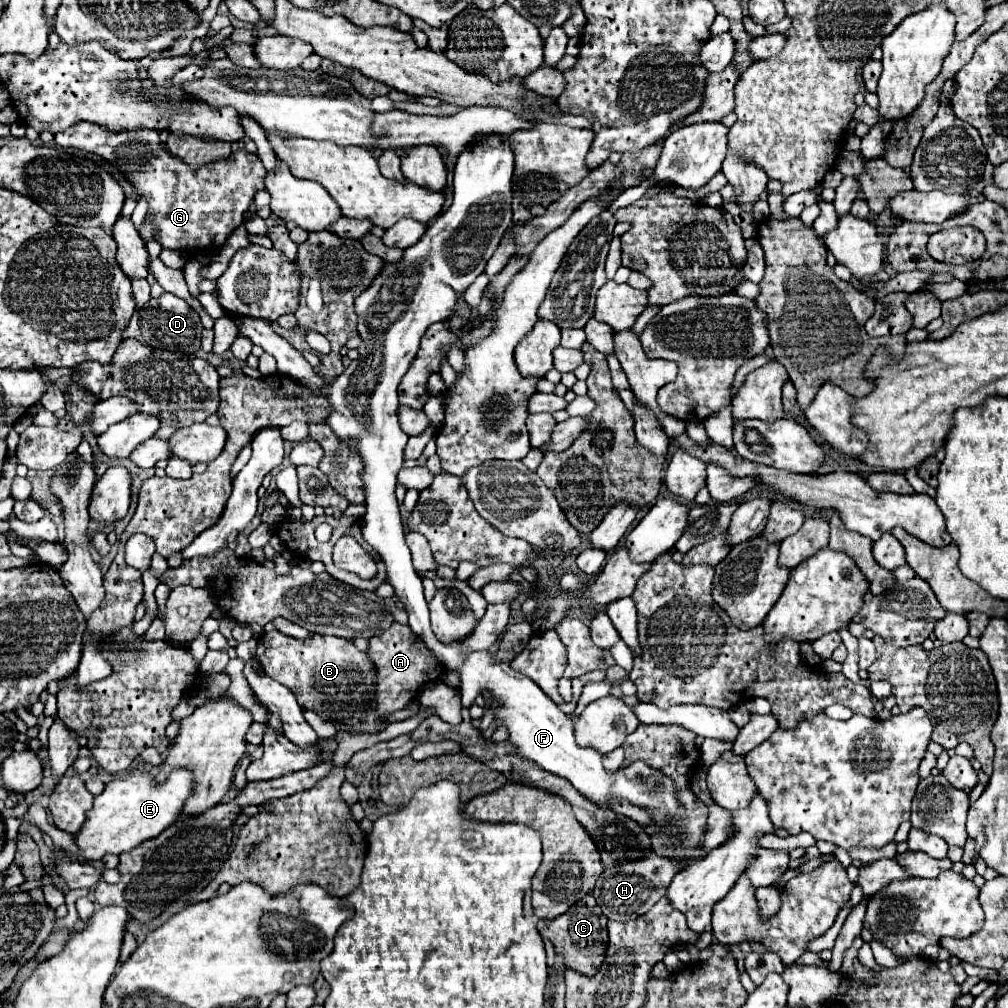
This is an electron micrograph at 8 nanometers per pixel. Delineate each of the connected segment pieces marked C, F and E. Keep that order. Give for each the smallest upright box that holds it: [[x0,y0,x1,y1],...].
[[538,895,608,975],[464,651,684,815],[74,767,196,859]]

